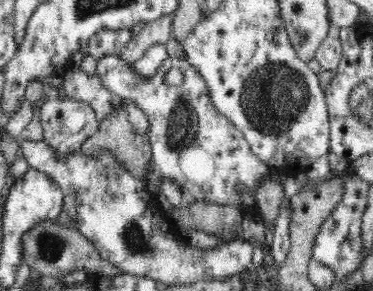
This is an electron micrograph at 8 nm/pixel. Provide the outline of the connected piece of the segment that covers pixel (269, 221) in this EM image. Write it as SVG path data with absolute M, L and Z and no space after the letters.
M272 171L272 178L266 179L256 191L258 211L267 228L275 228L275 220L285 198L284 186L281 182L285 173L287 172Z

